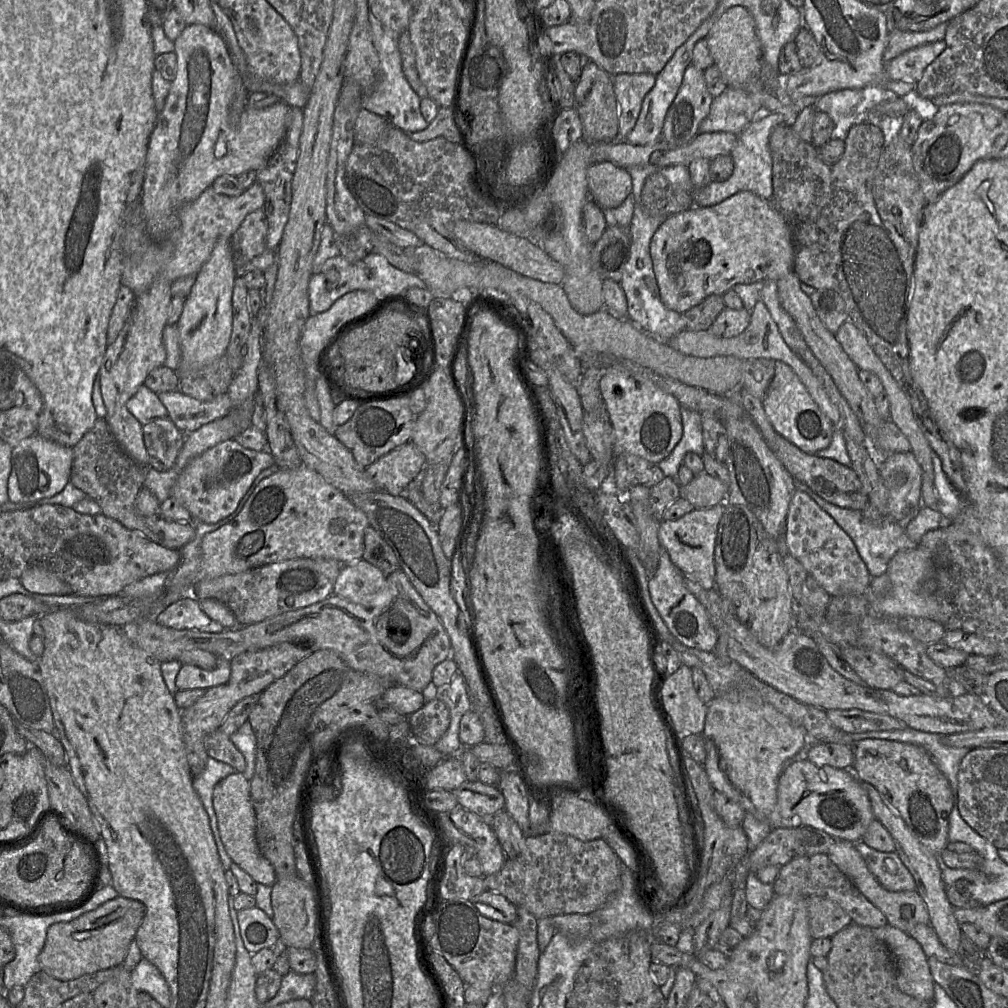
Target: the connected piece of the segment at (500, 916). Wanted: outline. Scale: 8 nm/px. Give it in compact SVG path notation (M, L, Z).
M486 889L469 900L478 911L493 920L512 924L517 917L517 908L505 896Z

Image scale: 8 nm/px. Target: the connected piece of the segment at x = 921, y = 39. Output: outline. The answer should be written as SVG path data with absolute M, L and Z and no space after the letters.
M948 22L940 23L932 29L922 32L891 31L888 37L887 47L883 53L884 63L888 64L907 50L943 40L947 25Z

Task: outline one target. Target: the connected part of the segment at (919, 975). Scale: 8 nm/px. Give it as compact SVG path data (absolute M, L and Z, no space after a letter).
M890 924L871 930L876 938L886 943L895 959L898 988L912 997L933 1003L935 982L921 945Z

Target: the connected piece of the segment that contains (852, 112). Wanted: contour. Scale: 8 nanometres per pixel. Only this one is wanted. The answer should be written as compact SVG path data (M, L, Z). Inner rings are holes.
M843 89L819 97L813 105L817 111L827 113L837 126L836 136L845 136L849 120L856 118L856 108L862 100L861 89Z

